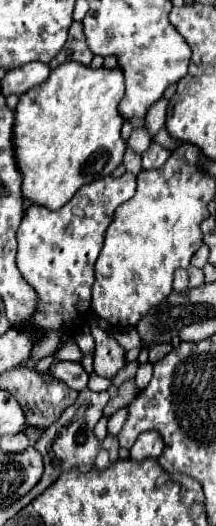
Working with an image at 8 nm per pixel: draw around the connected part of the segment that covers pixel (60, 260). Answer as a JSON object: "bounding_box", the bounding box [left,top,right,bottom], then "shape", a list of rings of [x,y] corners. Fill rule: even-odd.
{"bounding_box":[17,172,137,336],"shape":[[[131,172],[119,178],[99,178],[81,186],[71,202],[59,210],[47,210],[43,206],[29,206],[25,210],[17,230],[17,268],[39,296],[35,314],[25,328],[33,328],[41,336],[47,336],[49,332],[67,334],[85,324],[91,314],[93,266],[103,246],[103,230],[107,230],[107,222],[111,222],[115,208],[135,194],[135,180],[137,176]],[[69,222],[71,228],[63,230]]]}

